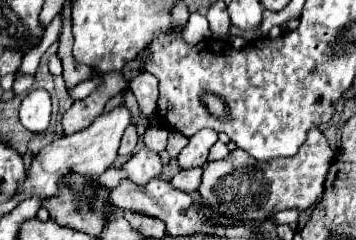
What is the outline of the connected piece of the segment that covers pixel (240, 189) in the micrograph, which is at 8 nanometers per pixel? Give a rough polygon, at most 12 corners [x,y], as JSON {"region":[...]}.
{"region":[[314,129],[294,157],[242,149],[206,163],[202,201],[232,221],[306,211],[334,151]]}

